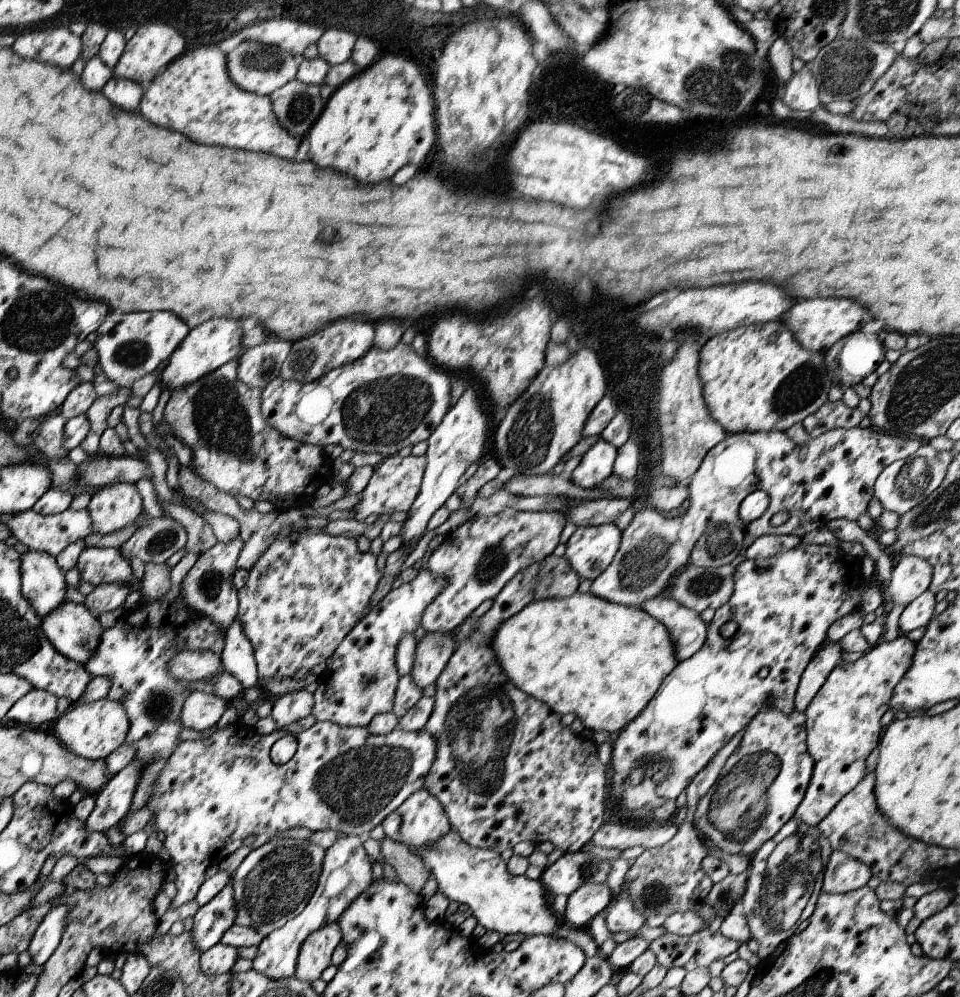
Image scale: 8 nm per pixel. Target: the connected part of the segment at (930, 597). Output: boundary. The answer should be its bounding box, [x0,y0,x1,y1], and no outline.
[898,589,936,635]

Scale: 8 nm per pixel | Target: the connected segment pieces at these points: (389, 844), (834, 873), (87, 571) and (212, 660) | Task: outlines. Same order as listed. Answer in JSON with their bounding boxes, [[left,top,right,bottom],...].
[[379,836,432,896],[821,850,872,894],[77,548,141,591],[168,650,224,682]]

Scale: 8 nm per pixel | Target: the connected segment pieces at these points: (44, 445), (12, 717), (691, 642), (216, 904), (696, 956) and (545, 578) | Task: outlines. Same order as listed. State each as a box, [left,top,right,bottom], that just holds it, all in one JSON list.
[[34,412,69,460],[5,688,58,726],[641,594,707,661],[188,877,236,952],[649,928,742,972],[534,555,581,602]]

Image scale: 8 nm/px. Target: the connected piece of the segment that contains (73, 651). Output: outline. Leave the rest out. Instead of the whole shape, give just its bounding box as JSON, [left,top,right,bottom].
[43,600,103,665]

